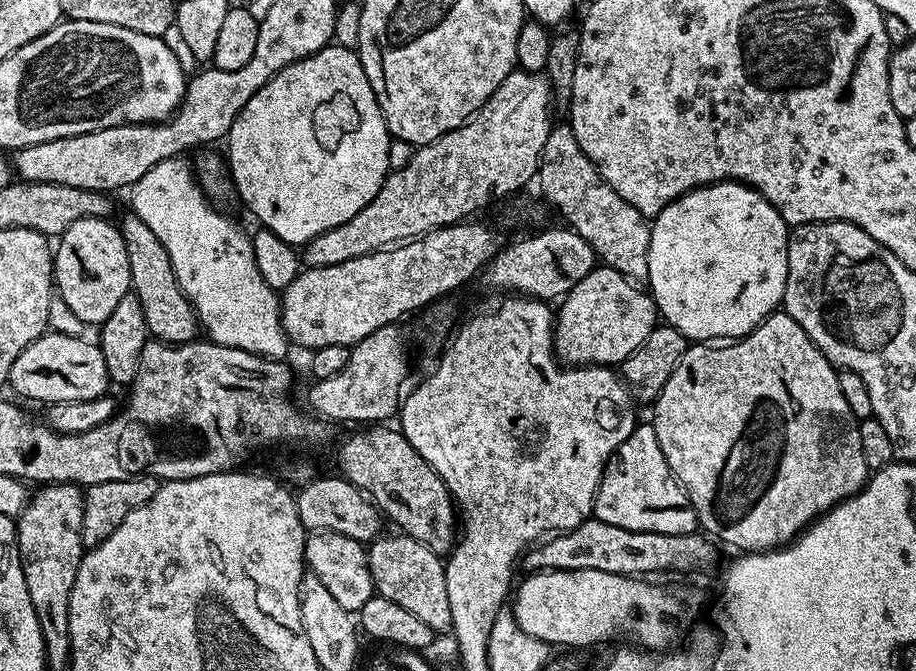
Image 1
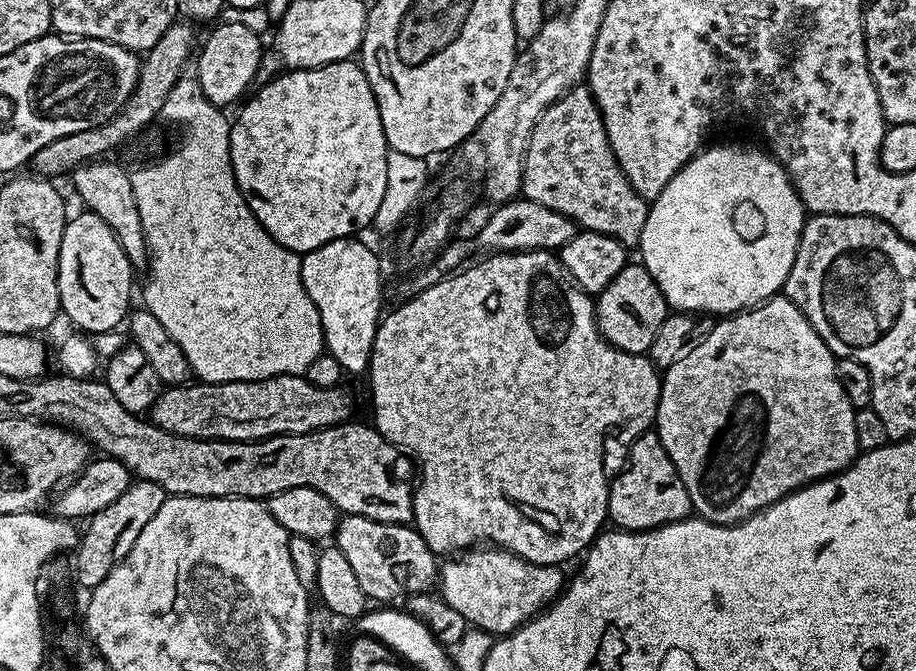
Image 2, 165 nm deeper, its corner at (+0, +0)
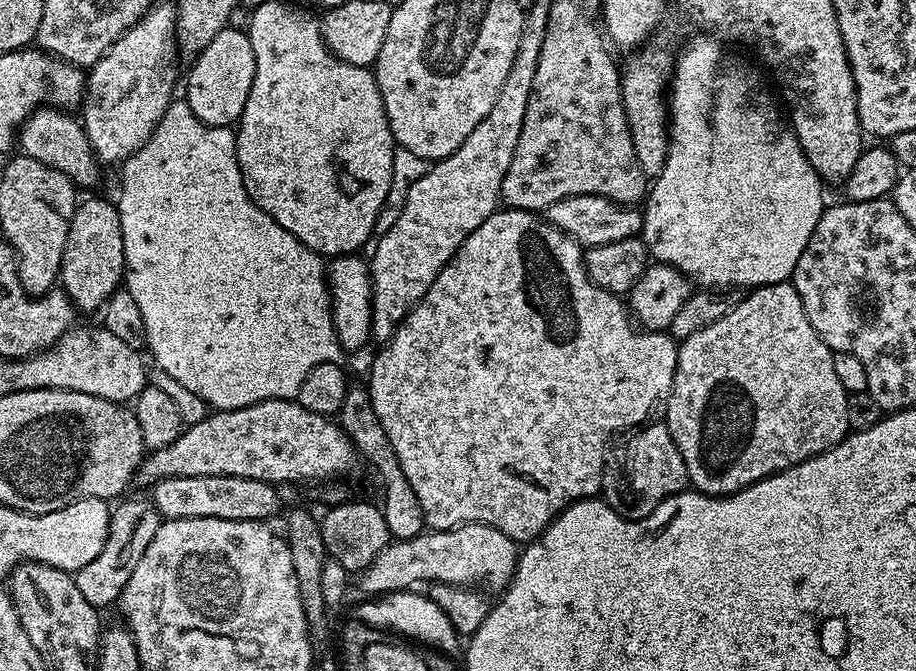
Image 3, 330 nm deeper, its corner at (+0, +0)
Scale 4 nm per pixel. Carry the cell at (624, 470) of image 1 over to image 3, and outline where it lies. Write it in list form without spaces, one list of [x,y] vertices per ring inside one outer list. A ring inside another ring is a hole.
[[[648,422],[641,428],[644,429],[641,430],[640,437],[632,448],[632,457],[628,460],[628,484],[632,487],[632,492],[624,492],[610,500],[612,507],[621,516],[634,520],[644,519],[666,498],[677,496],[689,487],[686,462],[682,462],[682,454],[678,446],[674,446],[674,438],[667,423]]]

